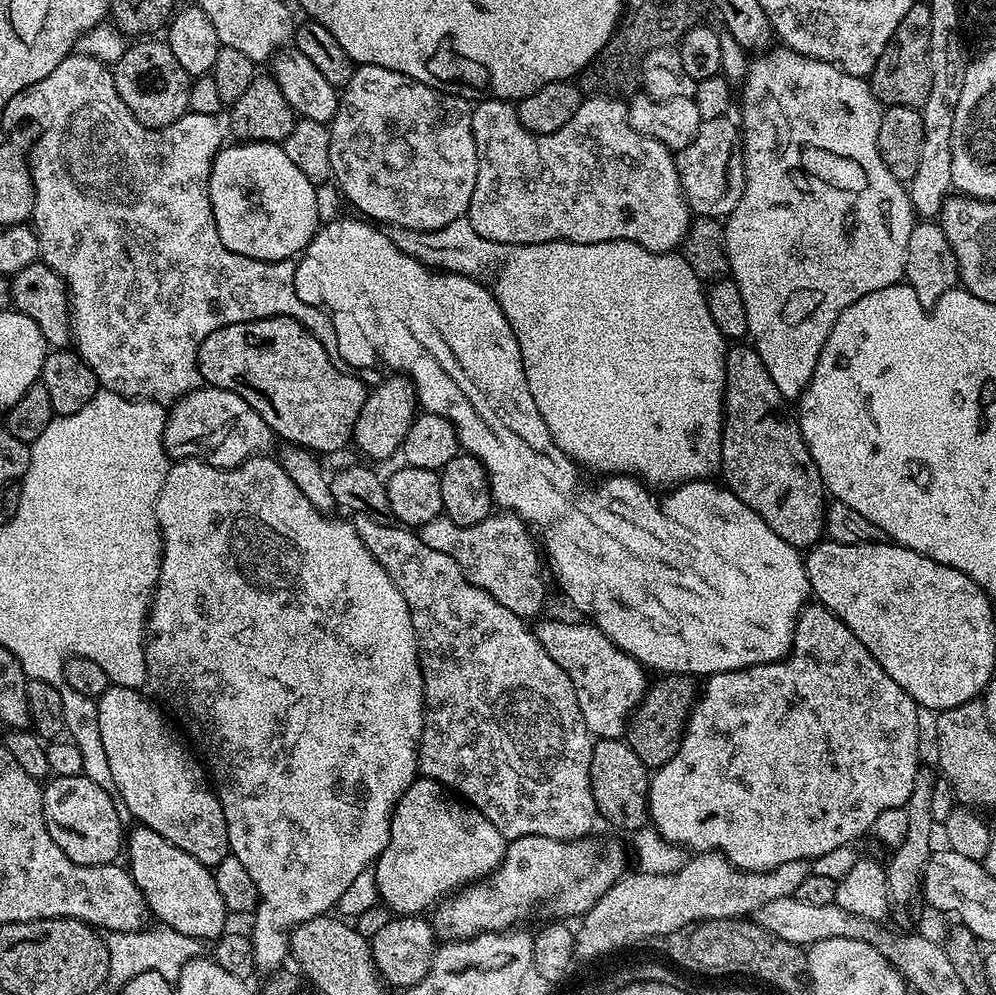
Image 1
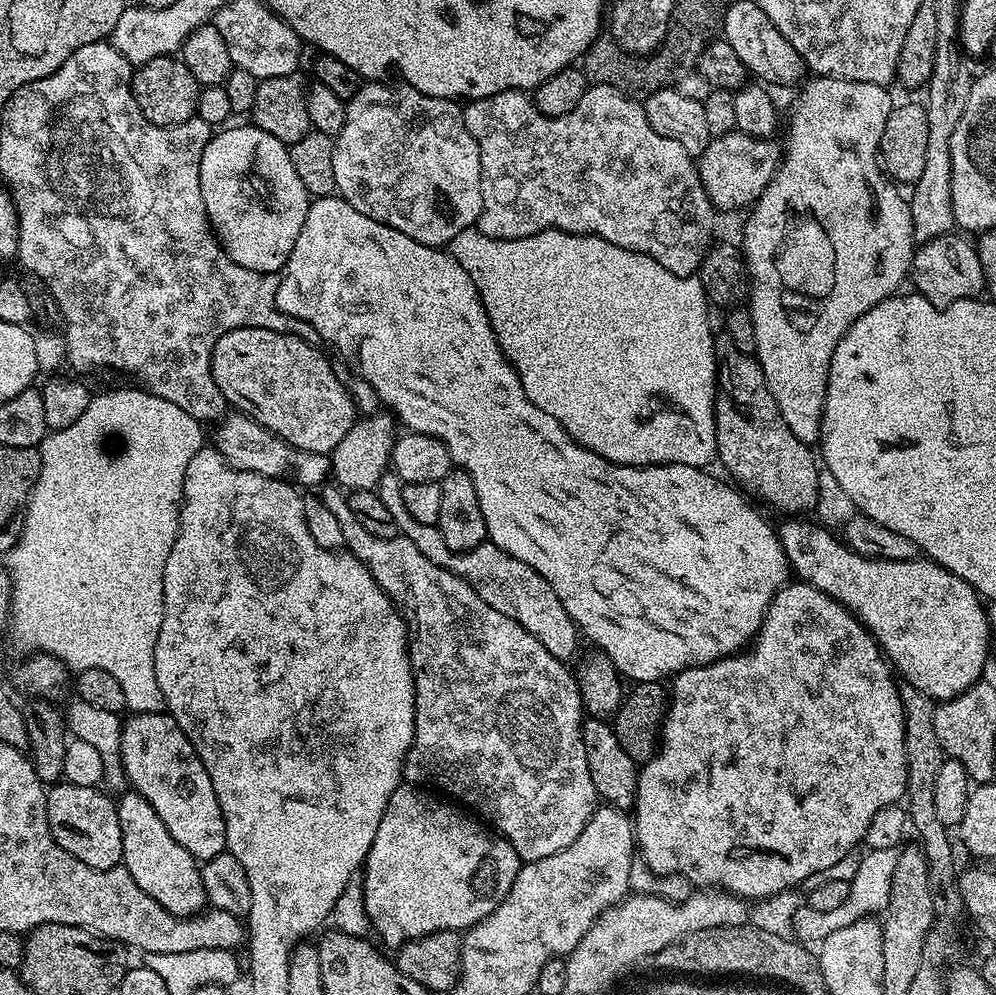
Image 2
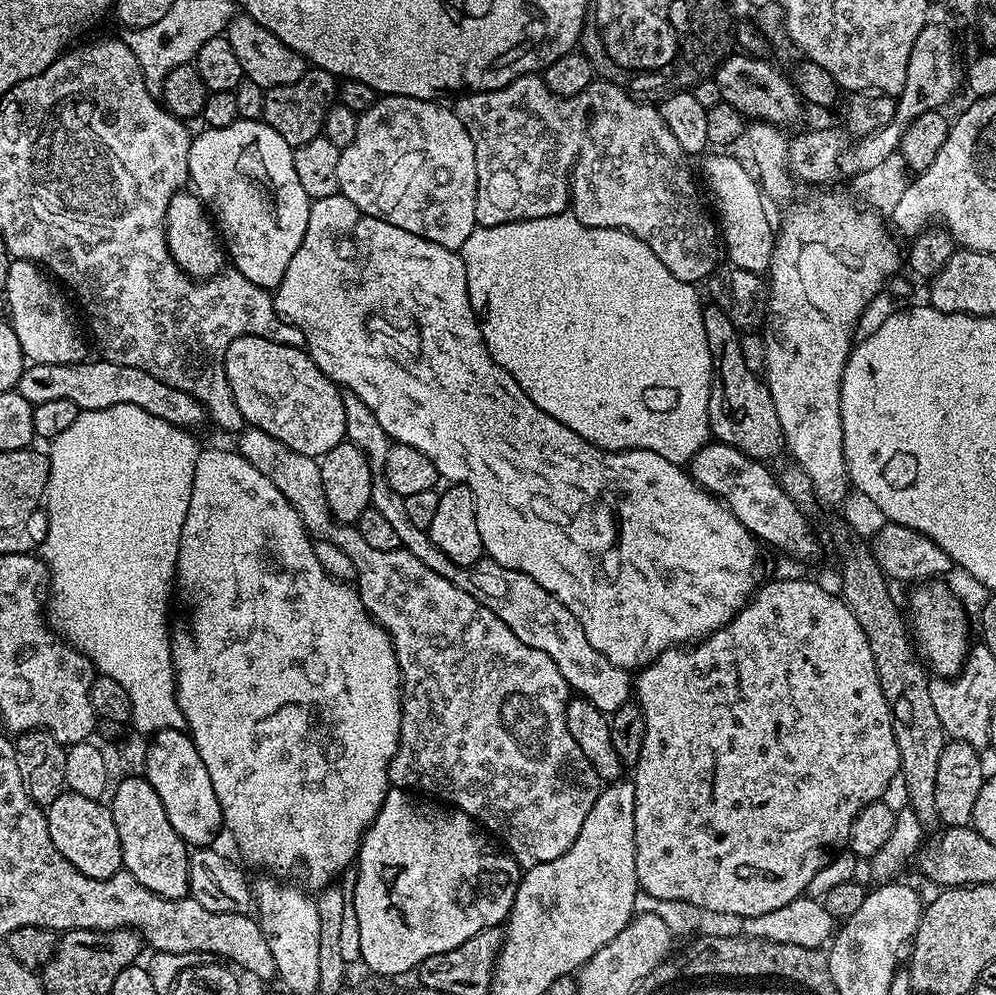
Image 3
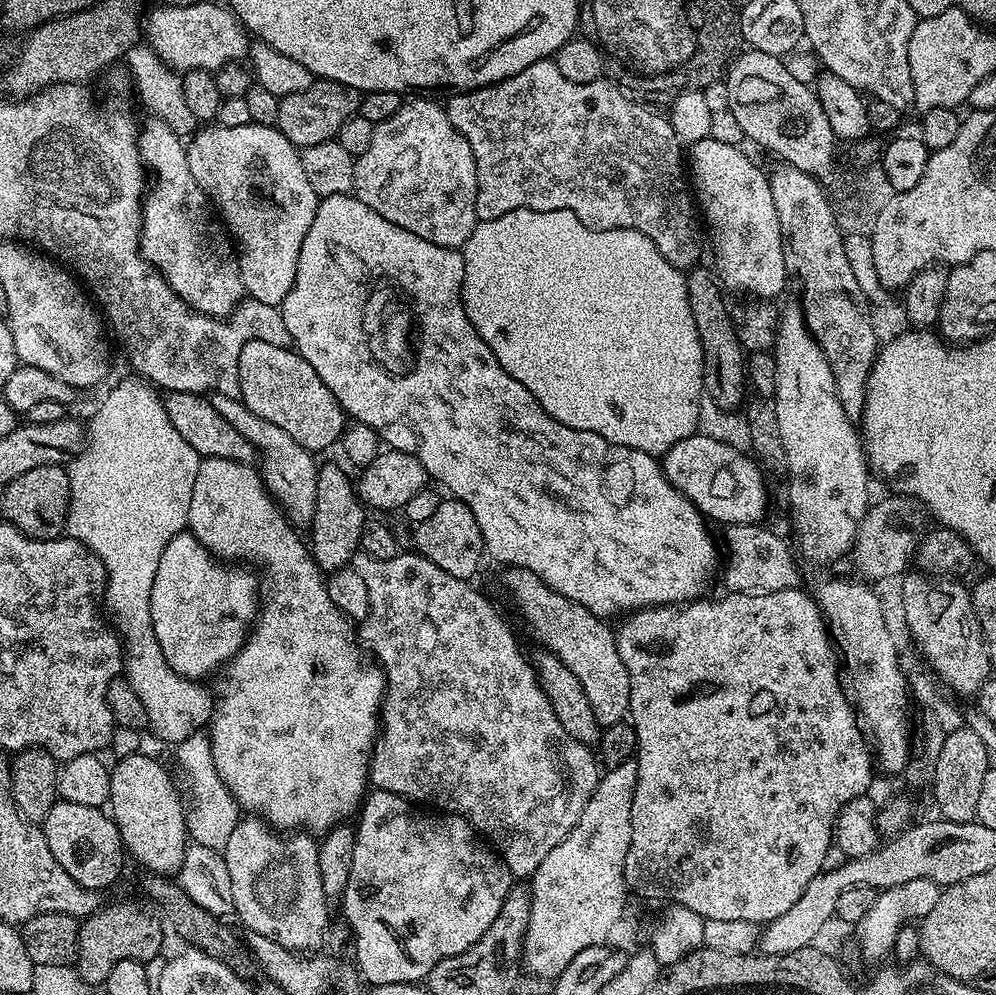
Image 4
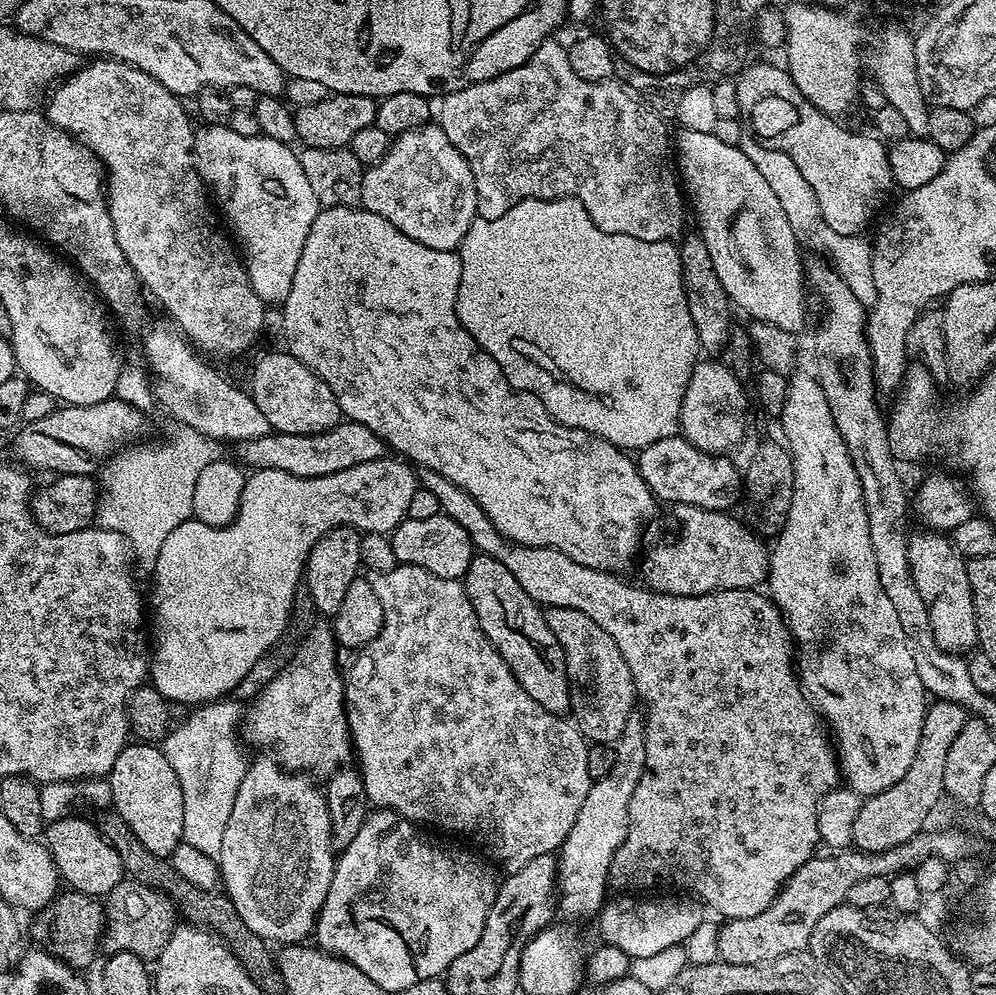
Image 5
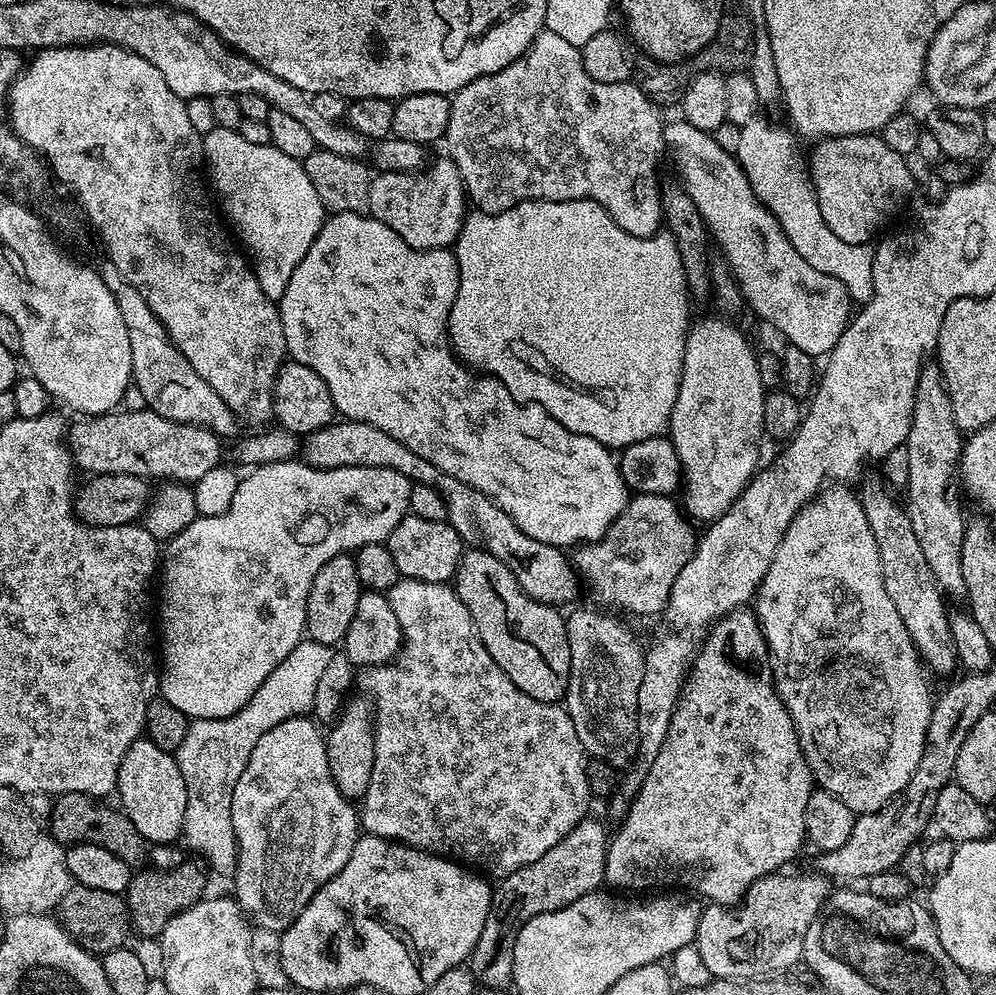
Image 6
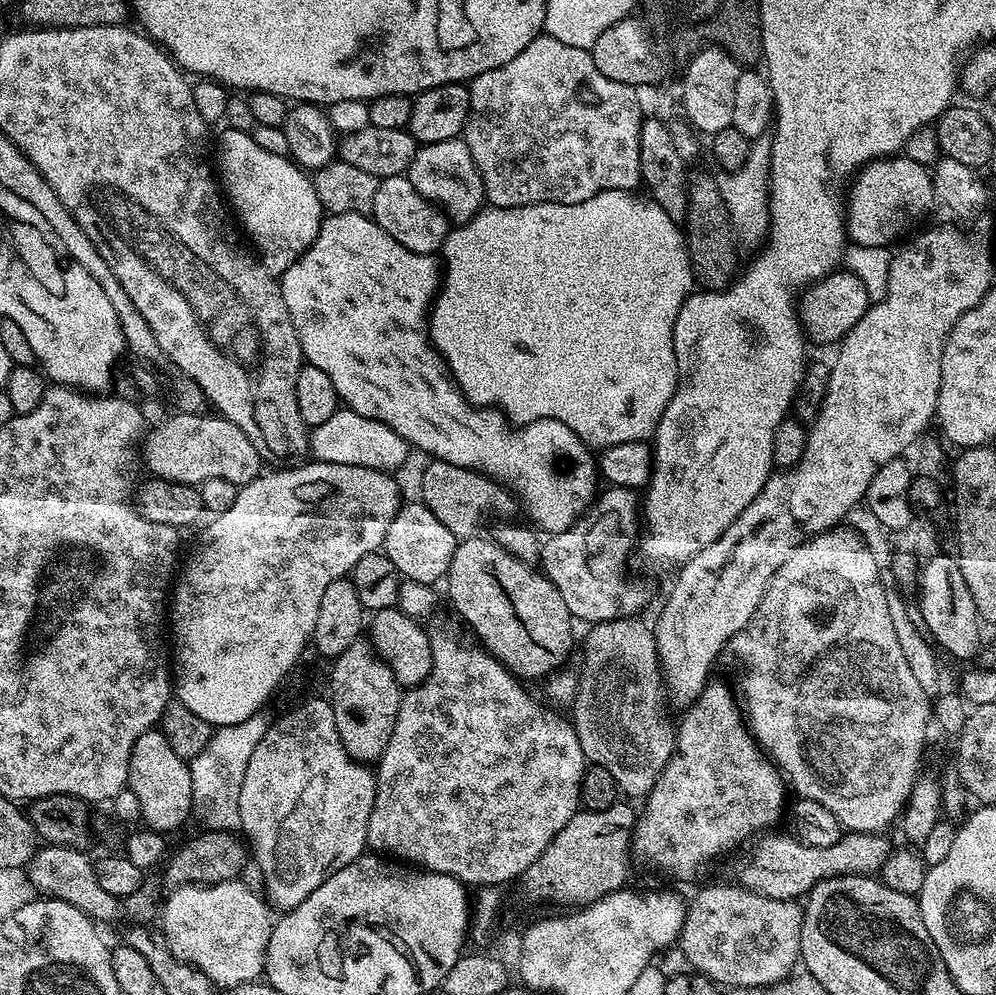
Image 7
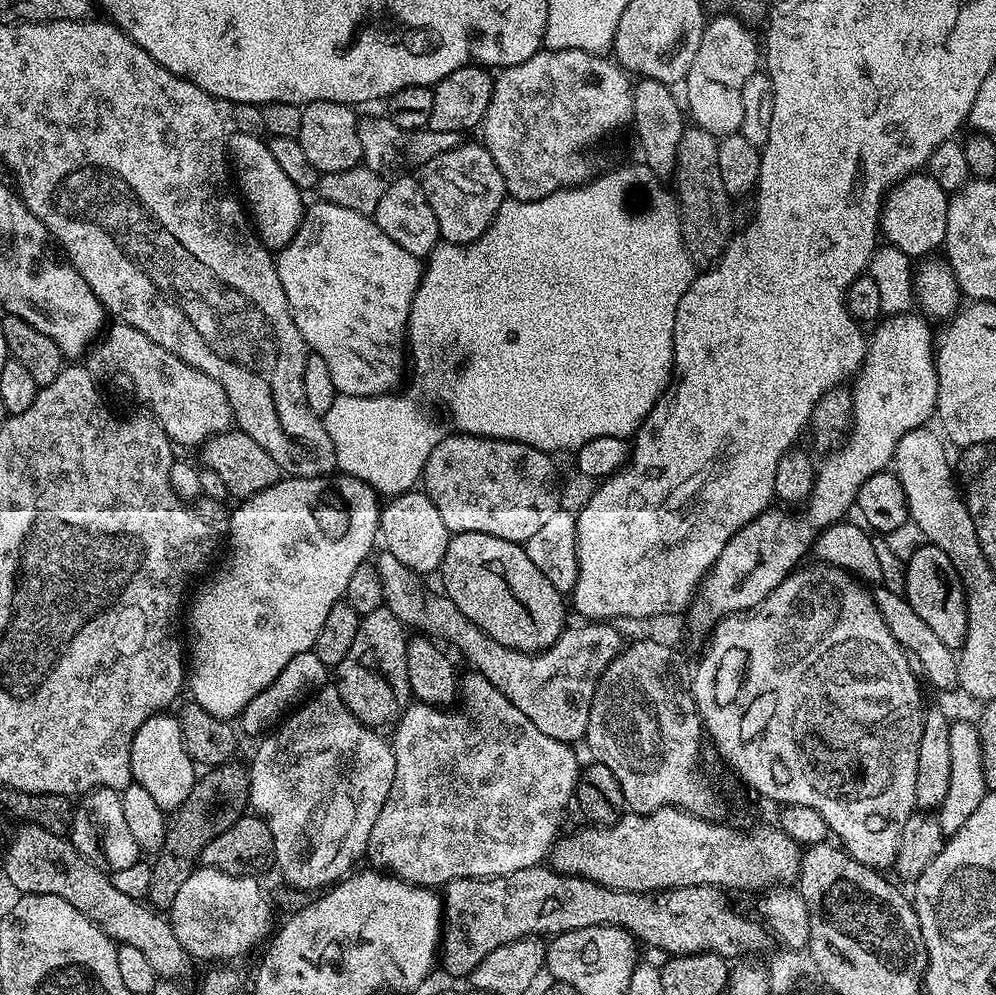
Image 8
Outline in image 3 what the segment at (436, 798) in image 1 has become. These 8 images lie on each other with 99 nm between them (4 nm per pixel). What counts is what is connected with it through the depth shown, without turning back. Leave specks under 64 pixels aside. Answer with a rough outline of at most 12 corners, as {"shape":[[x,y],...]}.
{"shape":[[389,787],[354,864],[363,967],[503,925],[522,875],[461,808]]}

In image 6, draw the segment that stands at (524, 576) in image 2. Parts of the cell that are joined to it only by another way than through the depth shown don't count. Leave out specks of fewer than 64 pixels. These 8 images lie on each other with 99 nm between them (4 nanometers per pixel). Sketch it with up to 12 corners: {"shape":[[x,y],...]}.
{"shape":[[567,613],[570,722],[589,757],[633,756],[645,649]]}

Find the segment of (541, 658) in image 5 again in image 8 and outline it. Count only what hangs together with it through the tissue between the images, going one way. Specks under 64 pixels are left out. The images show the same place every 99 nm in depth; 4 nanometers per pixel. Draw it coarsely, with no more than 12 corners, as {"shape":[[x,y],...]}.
{"shape":[[457,532],[443,595],[494,642],[546,650],[565,593],[523,544]]}

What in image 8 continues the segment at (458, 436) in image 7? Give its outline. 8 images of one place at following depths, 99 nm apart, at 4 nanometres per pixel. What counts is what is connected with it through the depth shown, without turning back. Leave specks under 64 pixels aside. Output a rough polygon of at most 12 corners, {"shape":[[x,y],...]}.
{"shape":[[309,203],[275,253],[337,393],[400,384],[421,257]]}

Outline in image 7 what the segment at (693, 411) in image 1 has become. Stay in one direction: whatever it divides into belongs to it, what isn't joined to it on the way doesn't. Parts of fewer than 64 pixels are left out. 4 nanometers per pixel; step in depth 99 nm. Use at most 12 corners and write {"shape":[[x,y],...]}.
{"shape":[[647,195],[485,206],[428,336],[470,403],[655,437],[694,277]]}

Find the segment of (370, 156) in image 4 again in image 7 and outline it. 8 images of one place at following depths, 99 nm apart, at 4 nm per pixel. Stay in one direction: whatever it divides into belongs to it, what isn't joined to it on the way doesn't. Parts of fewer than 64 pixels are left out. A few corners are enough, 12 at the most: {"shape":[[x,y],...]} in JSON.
{"shape":[[385,176],[370,213],[390,238],[439,253],[450,221],[408,180]]}

